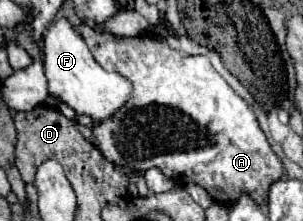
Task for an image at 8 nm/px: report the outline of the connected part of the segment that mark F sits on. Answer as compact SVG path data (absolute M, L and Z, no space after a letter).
M59 19L47 27L43 37L43 65L45 77L49 81L49 93L63 103L67 103L77 113L89 115L93 121L101 123L117 113L133 95L133 85L127 77L115 71L105 71L91 51L87 49L81 35L69 25L67 19Z

